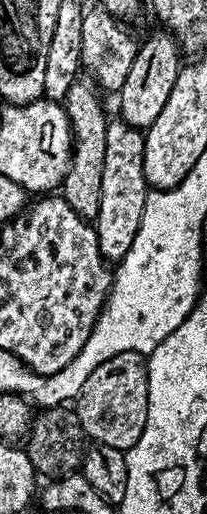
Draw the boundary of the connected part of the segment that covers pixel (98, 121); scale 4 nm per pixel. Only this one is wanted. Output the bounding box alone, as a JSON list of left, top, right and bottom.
[60,79,108,219]

